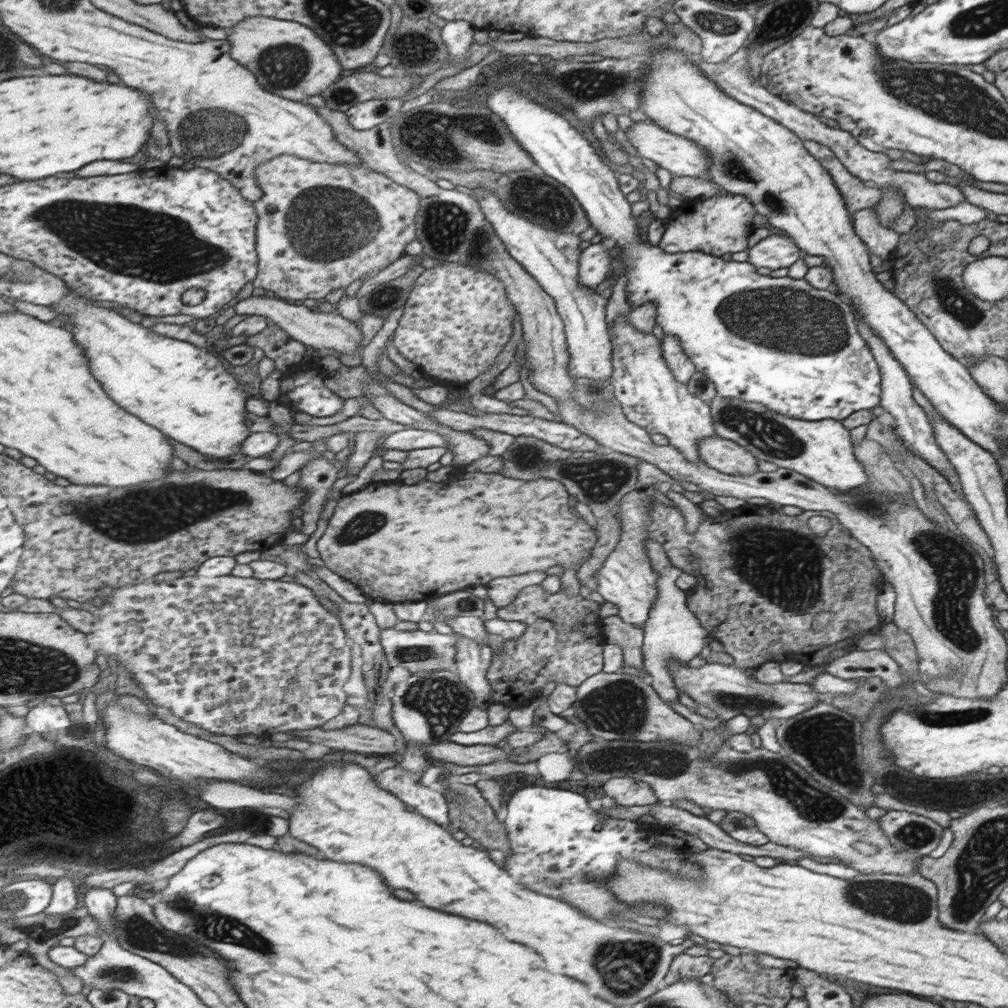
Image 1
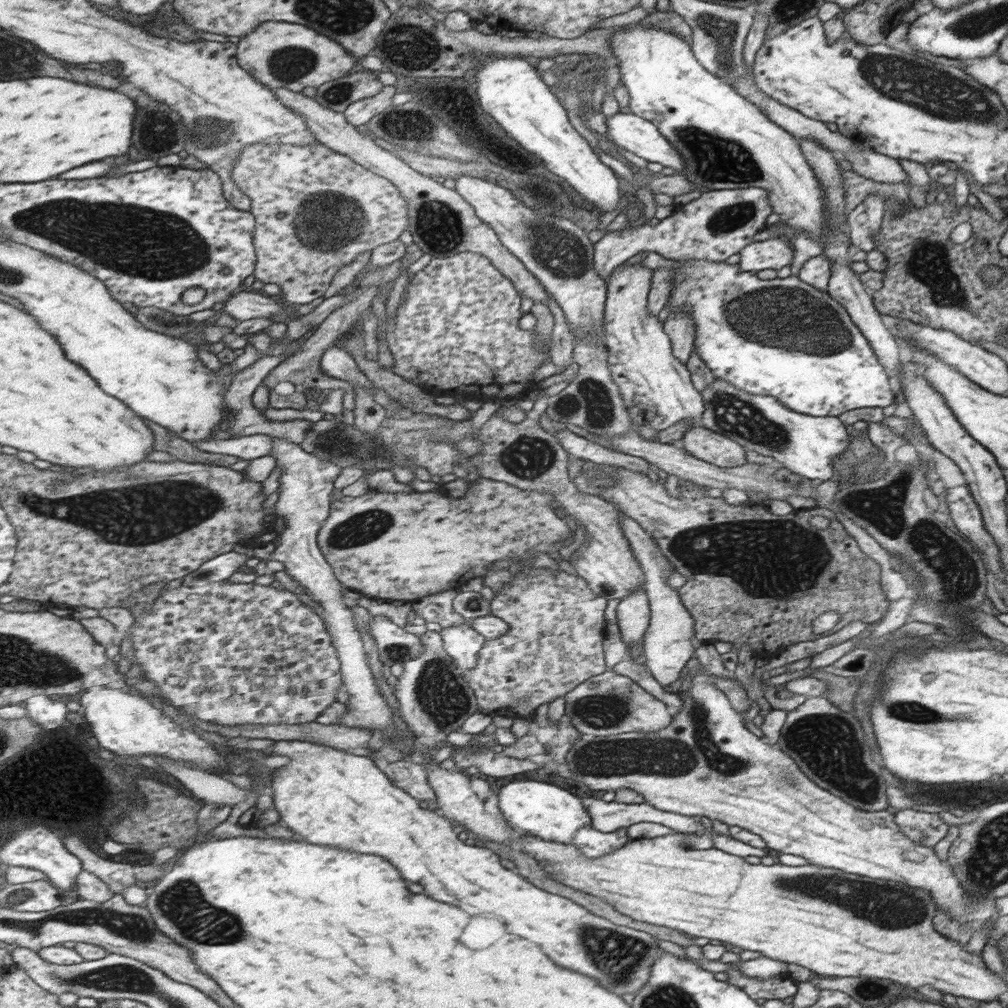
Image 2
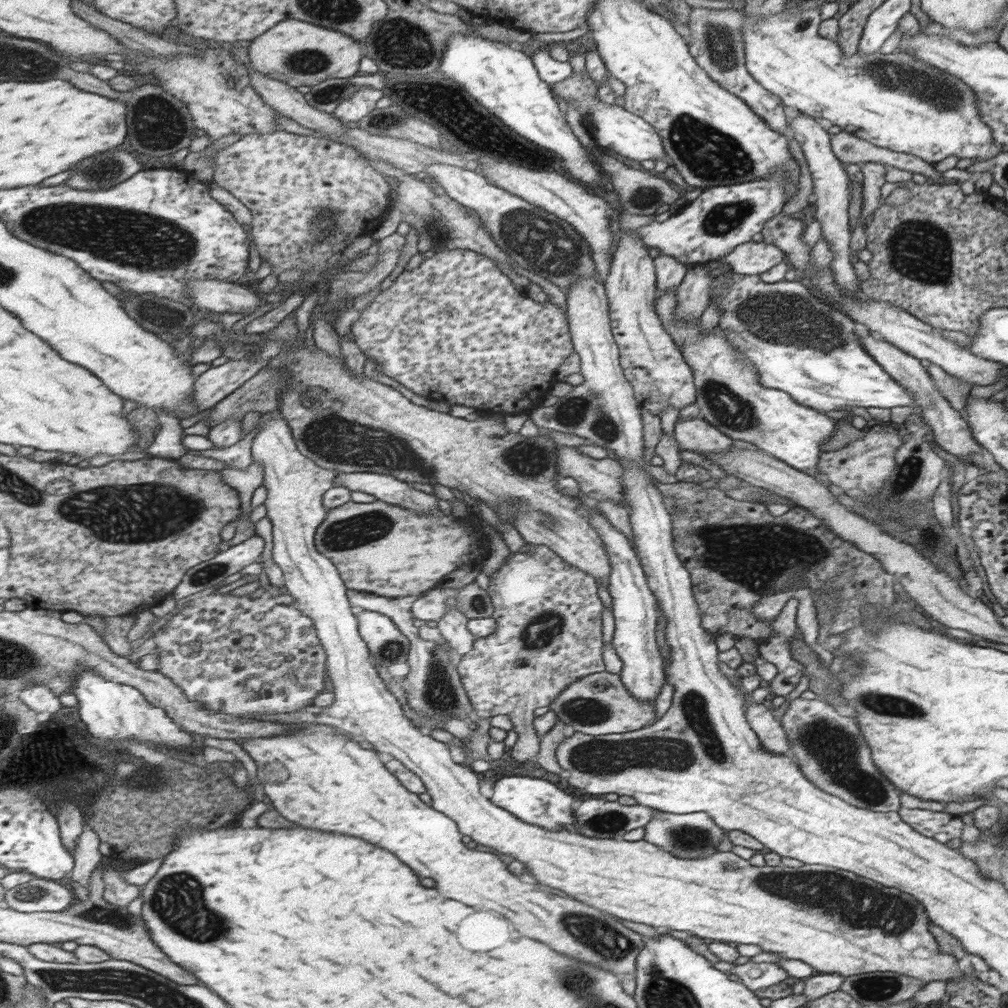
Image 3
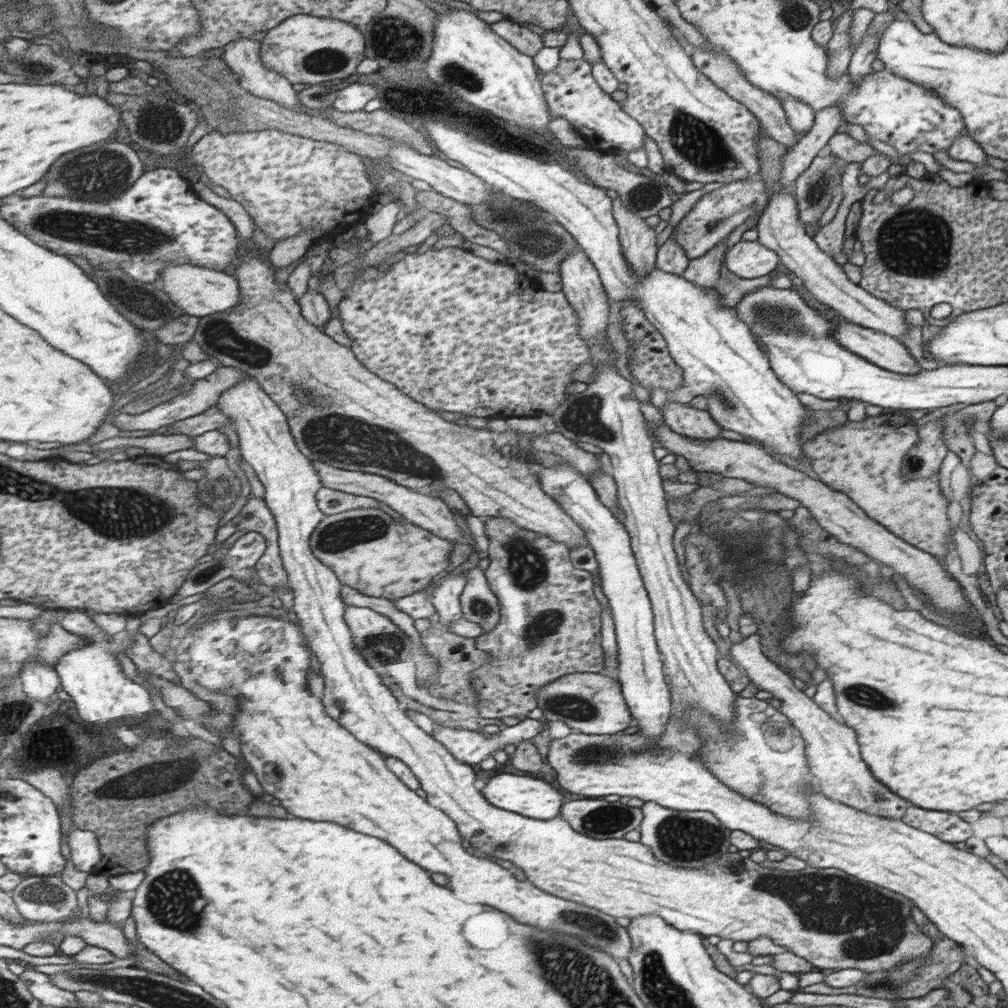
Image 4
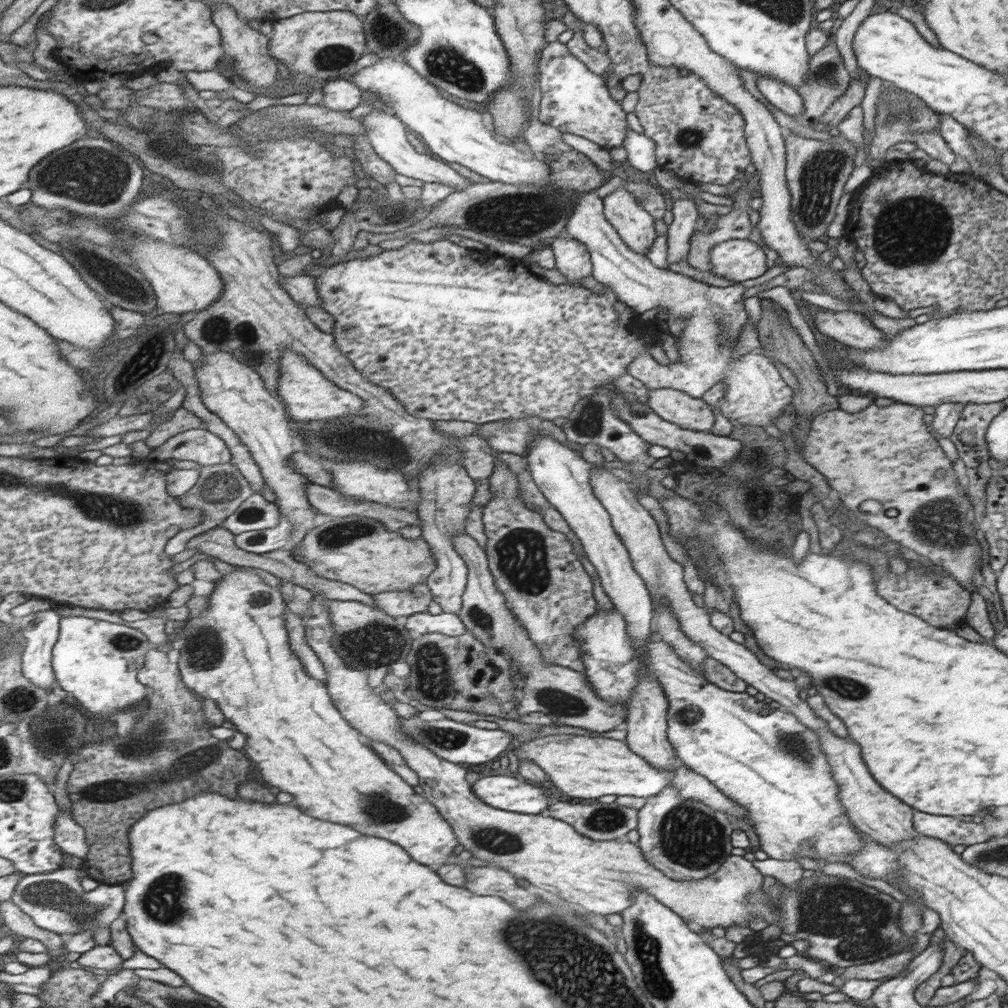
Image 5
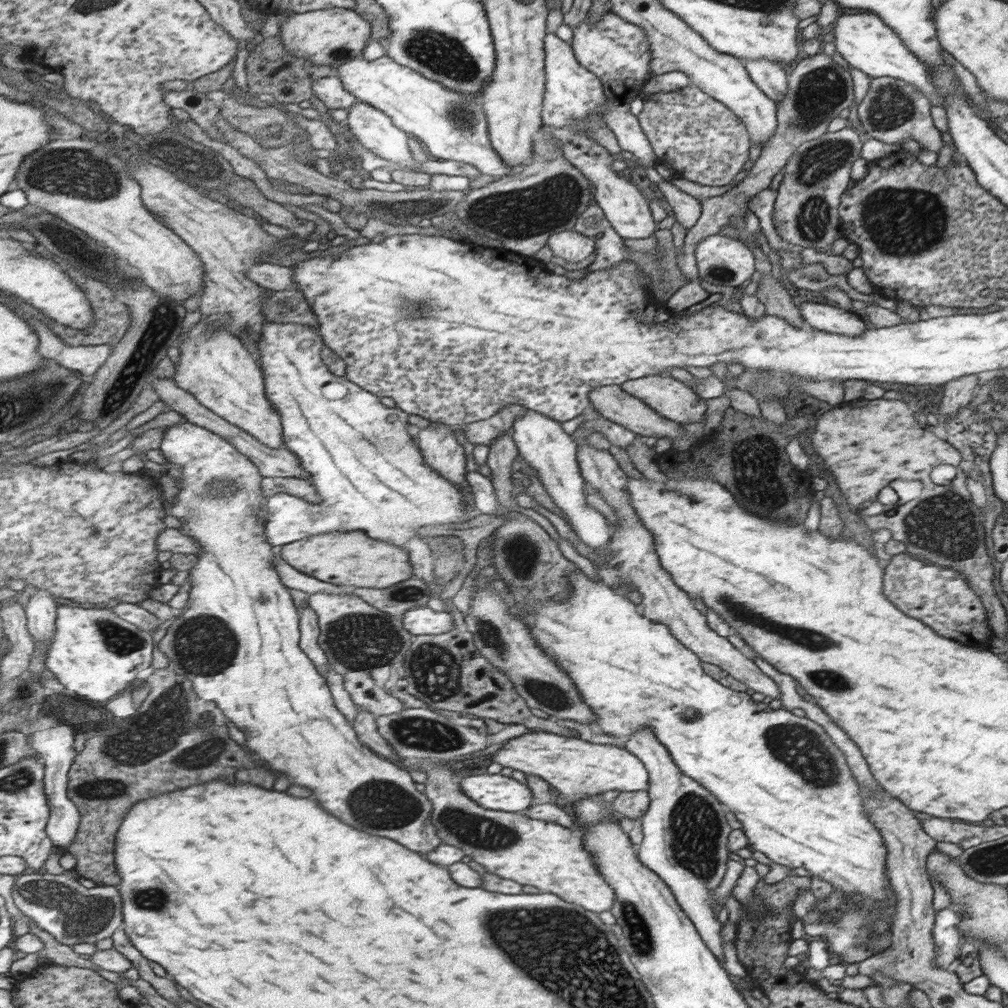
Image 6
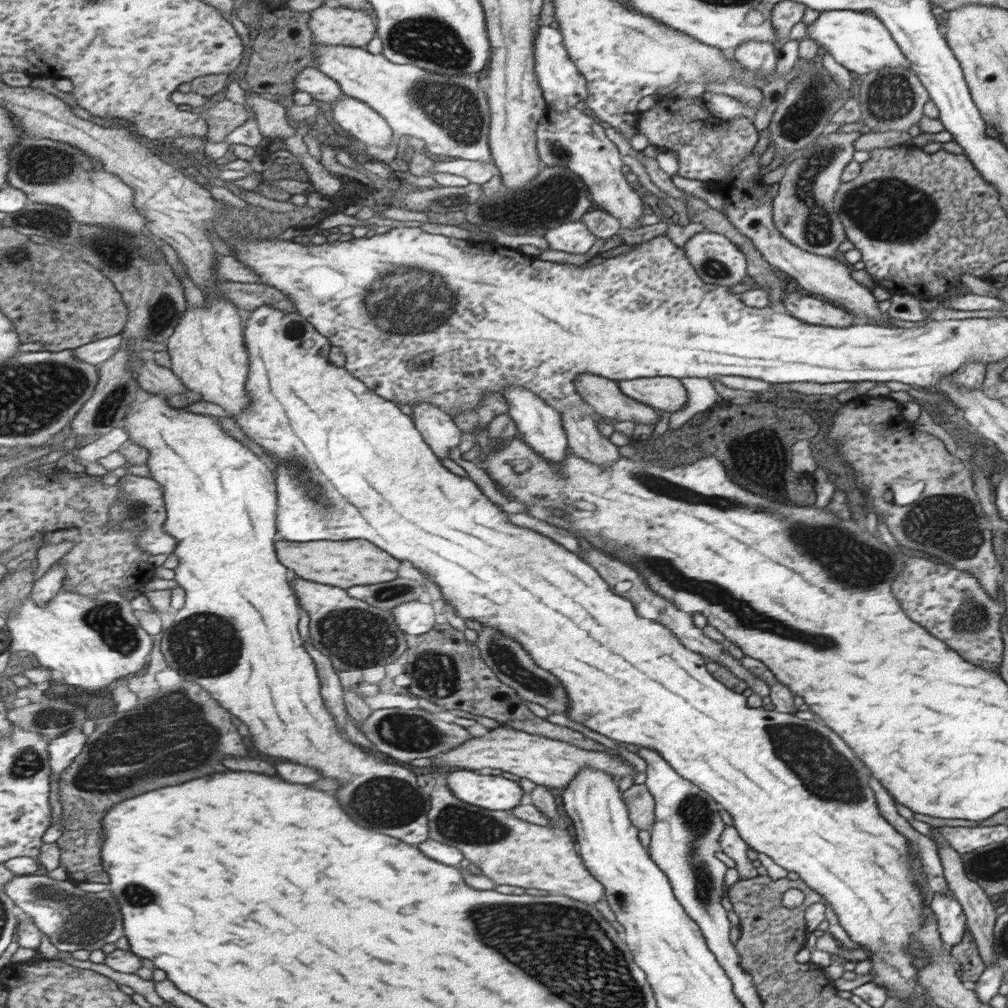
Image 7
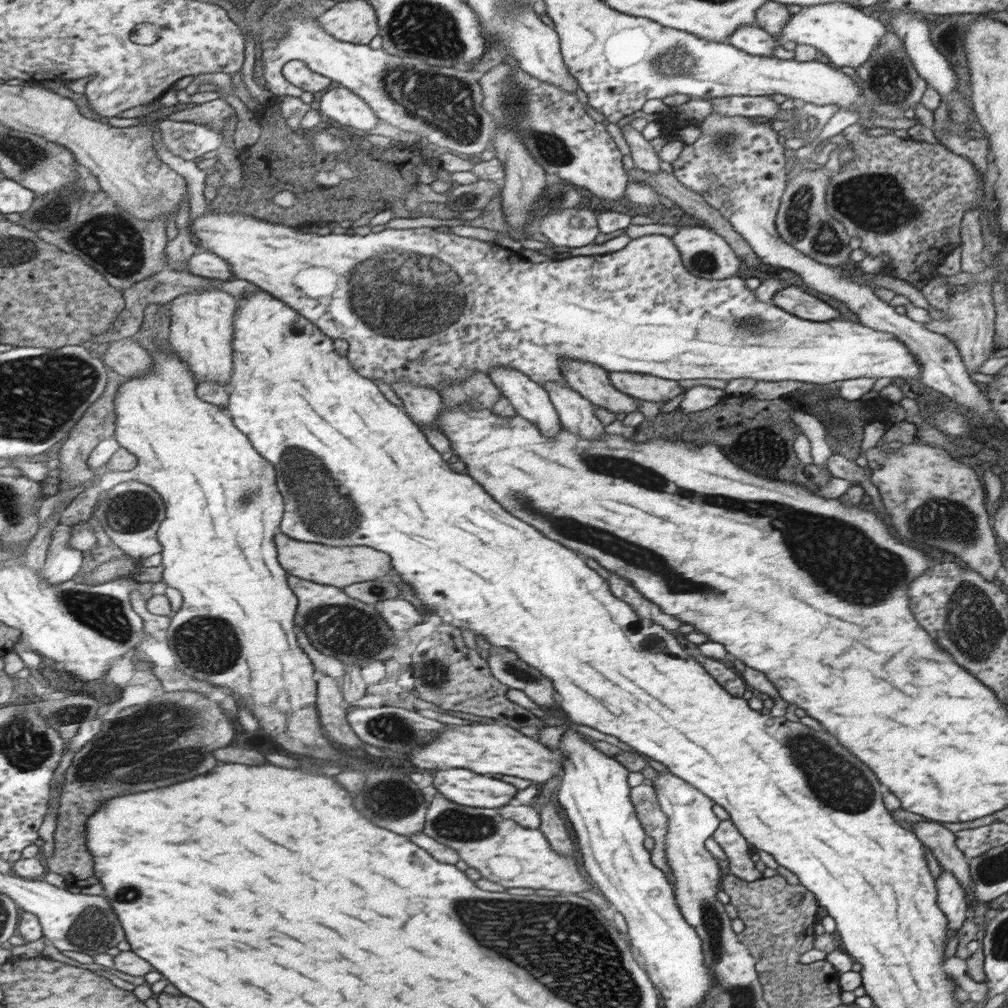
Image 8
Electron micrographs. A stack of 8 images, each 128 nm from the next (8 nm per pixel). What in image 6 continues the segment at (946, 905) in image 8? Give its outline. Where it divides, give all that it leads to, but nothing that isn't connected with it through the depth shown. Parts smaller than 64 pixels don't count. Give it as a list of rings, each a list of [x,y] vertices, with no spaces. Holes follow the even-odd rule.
[[[951,908],[936,912],[936,928],[933,930],[933,941],[937,946],[935,963],[943,969],[948,968],[951,962],[956,960],[956,954],[960,947],[960,932],[956,930],[956,924],[961,921],[961,916]]]

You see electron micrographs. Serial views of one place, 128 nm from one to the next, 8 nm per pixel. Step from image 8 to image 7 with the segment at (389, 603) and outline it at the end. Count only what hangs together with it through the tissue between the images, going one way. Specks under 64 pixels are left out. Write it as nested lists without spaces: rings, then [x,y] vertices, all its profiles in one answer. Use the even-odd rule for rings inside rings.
[[[415,601],[403,602],[395,606],[391,613],[394,615],[396,624],[406,634],[416,636],[428,632],[436,623],[434,609],[429,602]]]

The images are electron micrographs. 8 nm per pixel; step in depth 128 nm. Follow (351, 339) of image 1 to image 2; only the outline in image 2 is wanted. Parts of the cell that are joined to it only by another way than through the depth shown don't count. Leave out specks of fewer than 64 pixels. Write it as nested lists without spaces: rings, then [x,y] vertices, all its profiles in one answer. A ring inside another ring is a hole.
[[[240,291],[225,302],[224,312],[240,321],[274,318],[278,314],[284,314],[284,305],[278,304],[264,292]]]

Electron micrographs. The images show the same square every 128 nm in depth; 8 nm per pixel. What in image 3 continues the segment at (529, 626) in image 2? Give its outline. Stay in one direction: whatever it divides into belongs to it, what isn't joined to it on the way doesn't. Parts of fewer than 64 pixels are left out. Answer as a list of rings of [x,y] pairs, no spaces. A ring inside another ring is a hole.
[[[526,543],[523,551],[510,551],[504,564],[500,565],[499,569],[489,576],[489,580],[488,593],[492,597],[495,608],[491,617],[497,622],[496,630],[492,634],[478,638],[473,642],[472,650],[457,661],[457,671],[466,689],[471,706],[478,714],[477,717],[484,719],[498,716],[498,714],[509,715],[510,720],[513,722],[513,730],[518,734],[517,741],[512,747],[511,756],[516,762],[526,763],[530,766],[533,765],[533,757],[538,754],[540,739],[536,729],[533,727],[533,720],[536,718],[534,710],[542,708],[542,706],[548,706],[569,684],[576,683],[582,677],[594,675],[604,670],[604,662],[602,662],[602,611],[604,606],[602,606],[602,599],[597,593],[598,582],[595,578],[590,573],[584,572],[582,569],[565,561],[546,545]]]

